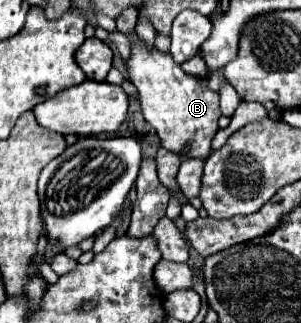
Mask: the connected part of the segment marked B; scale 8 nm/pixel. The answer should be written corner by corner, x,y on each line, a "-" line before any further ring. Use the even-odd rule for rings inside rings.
137,35
131,37
131,47
133,51
127,61
127,71
131,83
139,91
143,117
155,127
161,145
185,159
207,159
211,155
211,141
219,131
219,95
175,65
169,53
145,49

